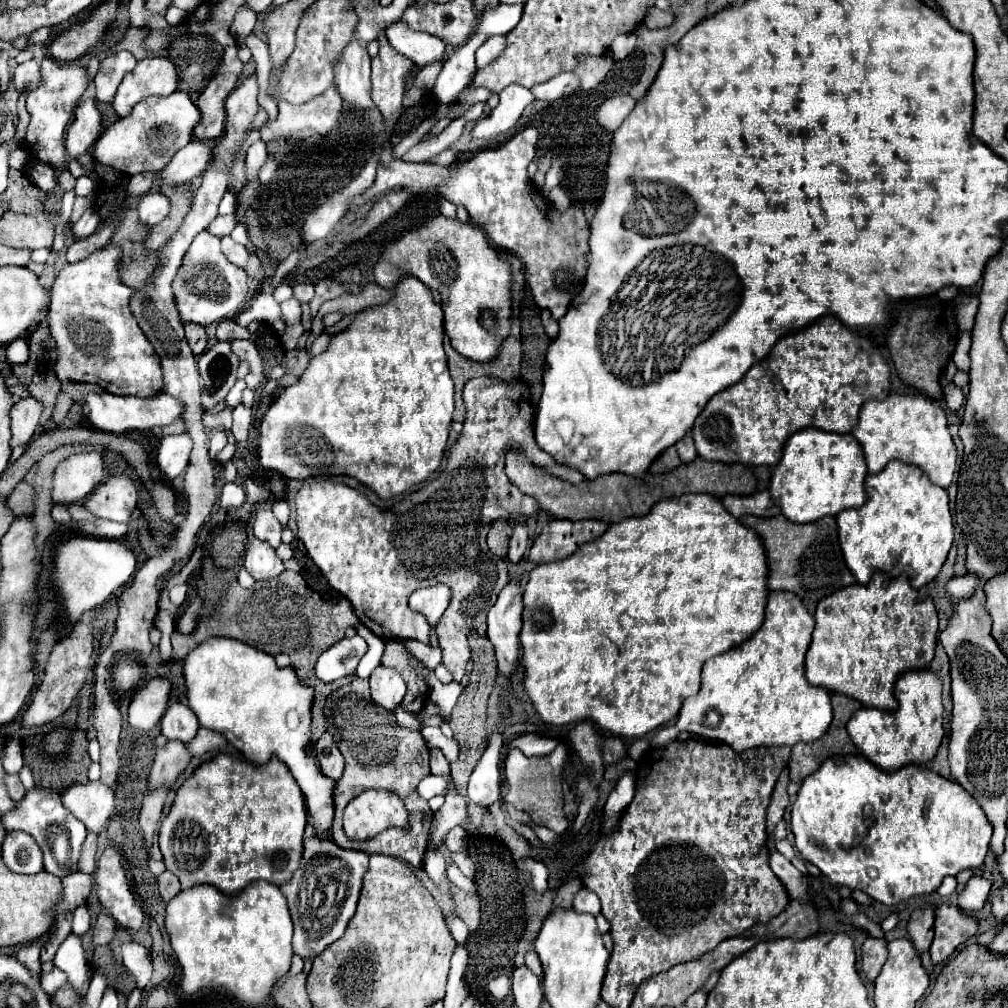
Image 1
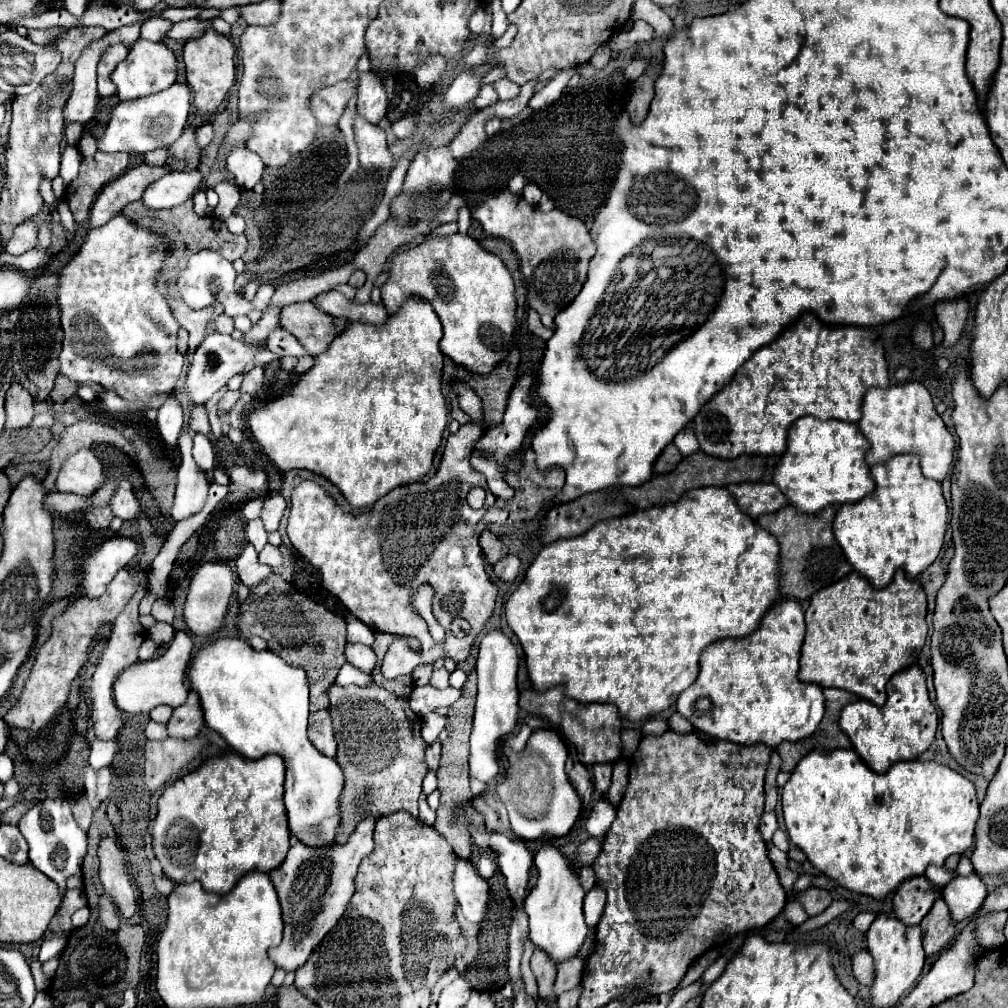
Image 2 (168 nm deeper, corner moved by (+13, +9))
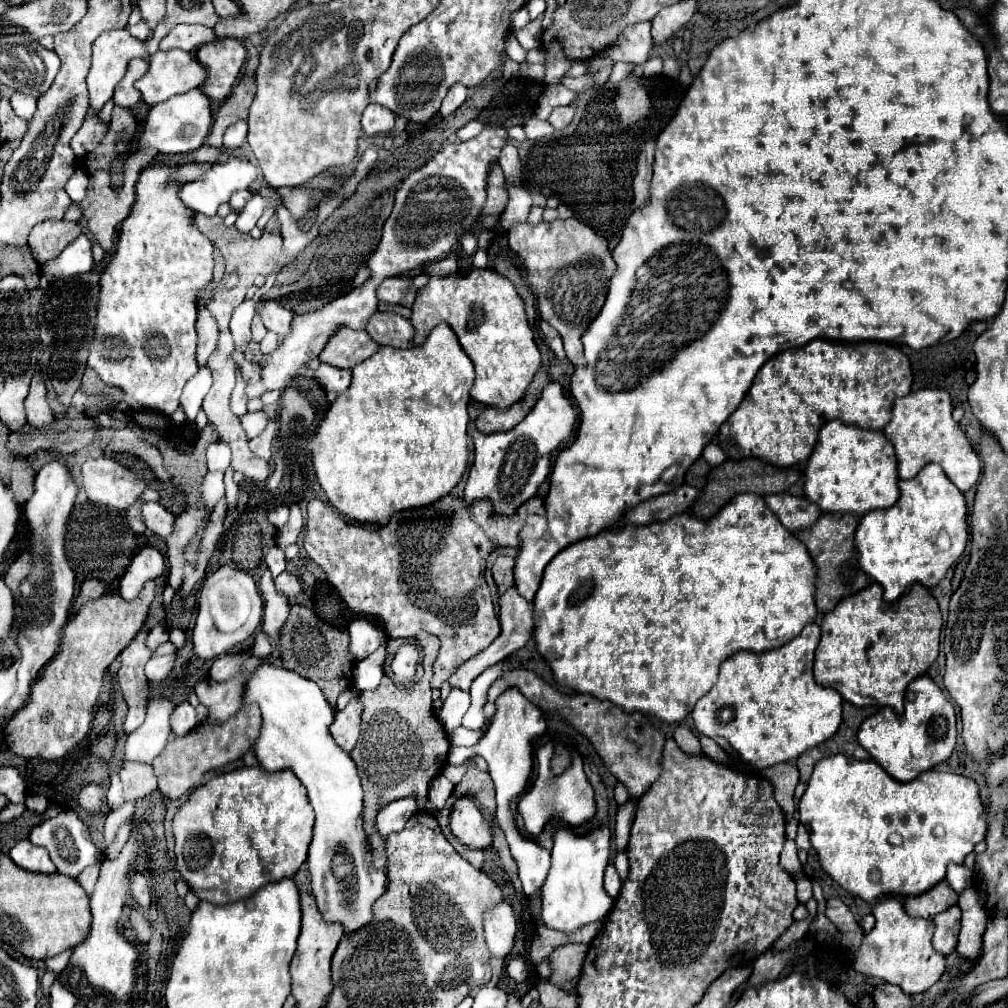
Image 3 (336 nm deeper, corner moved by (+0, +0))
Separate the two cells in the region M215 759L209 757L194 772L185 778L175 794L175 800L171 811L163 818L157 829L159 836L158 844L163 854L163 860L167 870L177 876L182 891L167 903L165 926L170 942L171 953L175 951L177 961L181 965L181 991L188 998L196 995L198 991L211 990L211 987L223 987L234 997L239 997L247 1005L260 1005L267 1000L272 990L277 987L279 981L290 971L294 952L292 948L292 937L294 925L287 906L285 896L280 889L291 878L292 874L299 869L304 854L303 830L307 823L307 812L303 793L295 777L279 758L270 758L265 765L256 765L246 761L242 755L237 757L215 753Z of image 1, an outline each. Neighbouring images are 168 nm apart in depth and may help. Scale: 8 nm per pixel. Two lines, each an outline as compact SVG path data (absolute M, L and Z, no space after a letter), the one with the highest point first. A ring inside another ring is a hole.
M215 753L185 778L175 794L171 811L157 829L158 844L167 870L177 876L182 890L196 885L211 885L225 896L242 893L254 881L284 885L299 869L304 854L303 830L307 812L303 793L295 777L279 758L270 758L265 765L237 757Z
M254 881L236 896L225 896L211 885L184 889L167 903L165 926L171 953L175 951L181 965L181 991L188 998L198 991L223 987L247 1005L260 1005L267 1000L279 981L290 971L294 952L294 925L280 886L267 881Z

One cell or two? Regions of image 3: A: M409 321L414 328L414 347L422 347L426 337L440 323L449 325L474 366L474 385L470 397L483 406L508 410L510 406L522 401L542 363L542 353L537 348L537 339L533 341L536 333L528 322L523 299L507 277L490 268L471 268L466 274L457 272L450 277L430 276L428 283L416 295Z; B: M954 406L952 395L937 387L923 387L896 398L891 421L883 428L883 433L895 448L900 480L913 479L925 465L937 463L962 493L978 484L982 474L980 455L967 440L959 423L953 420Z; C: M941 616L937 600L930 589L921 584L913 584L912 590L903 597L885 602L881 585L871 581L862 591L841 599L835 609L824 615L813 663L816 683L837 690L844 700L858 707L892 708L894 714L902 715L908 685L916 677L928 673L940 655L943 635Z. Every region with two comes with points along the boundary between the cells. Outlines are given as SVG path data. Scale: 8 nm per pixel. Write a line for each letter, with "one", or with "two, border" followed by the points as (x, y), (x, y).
A: one
B: one
C: one

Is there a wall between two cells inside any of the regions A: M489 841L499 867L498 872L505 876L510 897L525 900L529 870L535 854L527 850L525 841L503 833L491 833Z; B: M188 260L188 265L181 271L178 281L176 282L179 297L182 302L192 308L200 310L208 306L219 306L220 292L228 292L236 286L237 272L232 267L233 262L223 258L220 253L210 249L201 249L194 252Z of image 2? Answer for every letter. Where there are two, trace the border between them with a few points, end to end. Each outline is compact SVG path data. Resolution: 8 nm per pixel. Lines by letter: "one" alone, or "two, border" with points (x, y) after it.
A: one
B: one

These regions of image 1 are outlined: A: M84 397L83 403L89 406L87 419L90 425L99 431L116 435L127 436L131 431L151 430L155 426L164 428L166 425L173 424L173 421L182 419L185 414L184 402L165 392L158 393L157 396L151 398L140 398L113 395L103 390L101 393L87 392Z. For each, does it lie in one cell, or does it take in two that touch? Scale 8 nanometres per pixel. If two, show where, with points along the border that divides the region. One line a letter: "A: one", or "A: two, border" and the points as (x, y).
A: one

